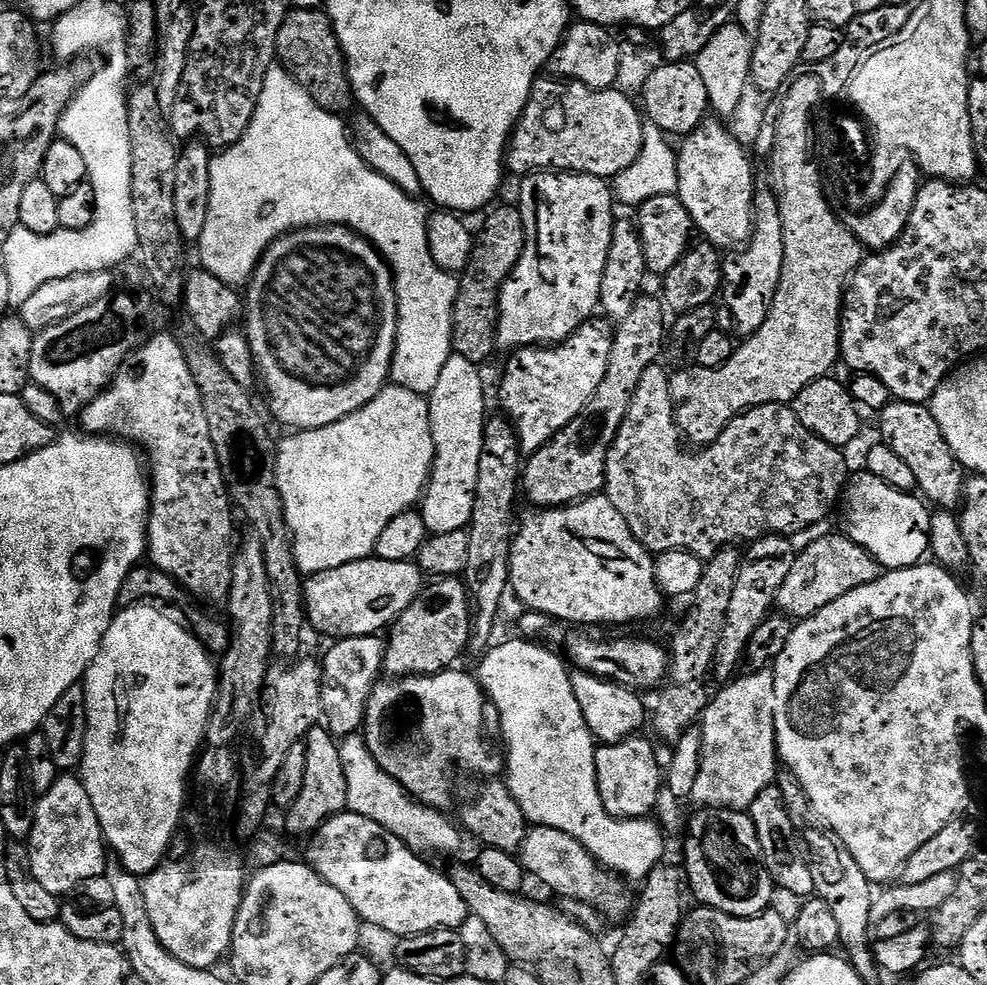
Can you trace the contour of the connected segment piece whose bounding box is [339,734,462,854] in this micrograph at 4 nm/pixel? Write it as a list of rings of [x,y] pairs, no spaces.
[[[363,735],[345,736],[339,741],[339,745],[342,770],[346,770],[347,811],[357,812],[362,814],[362,818],[378,822],[378,826],[390,830],[390,834],[394,834],[417,854],[459,850],[461,829],[455,823],[452,825],[441,809],[415,800],[397,780],[390,778],[390,774],[386,774],[386,770],[382,770],[382,766],[374,762],[374,754],[370,754]]]

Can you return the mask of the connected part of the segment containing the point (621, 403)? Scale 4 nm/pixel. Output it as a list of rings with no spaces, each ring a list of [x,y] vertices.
[[[642,294],[630,310],[629,317],[622,318],[615,325],[606,378],[602,378],[602,386],[594,390],[594,398],[586,402],[582,414],[578,414],[574,422],[558,430],[542,450],[527,457],[522,468],[522,492],[528,495],[530,503],[537,504],[537,509],[562,508],[597,495],[603,489],[608,447],[626,418],[626,410],[630,410],[642,373],[646,366],[661,359],[664,340],[666,344],[666,306],[657,295],[648,295]]]

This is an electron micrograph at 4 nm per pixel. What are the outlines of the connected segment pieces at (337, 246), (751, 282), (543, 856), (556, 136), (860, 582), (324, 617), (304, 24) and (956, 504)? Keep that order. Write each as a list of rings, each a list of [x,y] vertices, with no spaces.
[[[318,224],[315,228],[298,228],[280,236],[264,252],[258,266],[252,272],[252,278],[246,285],[246,335],[250,342],[252,358],[256,361],[259,379],[264,379],[264,388],[268,391],[268,400],[272,403],[272,412],[292,430],[307,430],[330,426],[342,418],[366,406],[385,385],[389,383],[392,359],[396,349],[398,332],[398,302],[396,301],[396,279],[380,251],[365,236],[351,232],[342,224]]]
[[[757,191],[754,197],[754,223],[752,238],[739,254],[723,261],[724,283],[722,285],[722,304],[734,314],[736,332],[747,338],[761,328],[766,322],[766,314],[774,302],[774,294],[778,290],[778,282],[782,278],[782,218],[780,207],[771,191]]]
[[[529,827],[528,833],[518,859],[524,865],[524,871],[529,877],[537,876],[546,887],[560,896],[570,896],[570,900],[582,904],[593,905],[597,912],[608,916],[629,915],[634,900],[628,897],[629,885],[615,872],[601,866],[570,834],[557,828]]]
[[[563,78],[544,79],[537,79],[528,105],[512,130],[506,153],[506,168],[509,173],[517,172],[517,177],[523,178],[534,172],[555,170],[608,180],[622,174],[622,170],[634,166],[638,154],[642,154],[646,120],[633,97],[632,101],[626,93],[619,92],[619,87],[616,86],[591,88]]]
[[[849,536],[818,538],[818,542],[810,542],[810,546],[797,551],[794,566],[790,566],[790,574],[786,574],[786,582],[782,582],[782,590],[776,595],[775,607],[793,618],[807,618],[850,594],[850,590],[874,582],[881,574],[880,563]]]
[[[369,558],[346,562],[346,566],[314,572],[305,579],[306,620],[322,635],[332,636],[336,640],[351,636],[374,636],[391,626],[425,587],[426,577],[419,563],[412,560]]]
[[[292,8],[284,15],[282,26],[278,30],[276,39],[276,60],[279,67],[297,80],[300,85],[322,106],[327,112],[345,114],[354,108],[354,97],[352,94],[352,83],[348,77],[348,59],[344,57],[344,51],[340,45],[340,40],[336,37],[336,27],[332,24],[332,17],[327,11],[320,8]]]
[[[893,399],[880,411],[878,420],[880,432],[884,435],[881,437],[892,447],[894,454],[899,454],[910,465],[919,495],[937,509],[959,509],[964,498],[966,469],[958,462],[954,450],[950,450],[950,442],[942,438],[942,430],[938,422],[934,422],[931,407],[928,404]]]

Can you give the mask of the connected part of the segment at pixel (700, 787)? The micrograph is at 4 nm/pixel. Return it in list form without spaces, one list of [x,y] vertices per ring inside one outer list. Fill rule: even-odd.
[[[774,671],[766,672],[748,672],[739,678],[733,679],[731,682],[725,683],[720,693],[713,695],[709,699],[708,707],[704,709],[702,719],[698,724],[700,733],[700,765],[698,766],[697,780],[694,782],[691,799],[697,800],[697,805],[707,806],[710,808],[739,808],[741,810],[751,809],[754,798],[758,798],[758,794],[762,794],[762,790],[773,787],[776,776],[776,768],[778,769],[778,753],[776,751],[776,727],[774,726]]]

